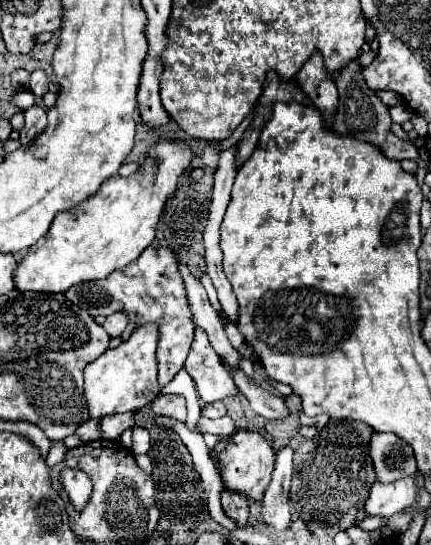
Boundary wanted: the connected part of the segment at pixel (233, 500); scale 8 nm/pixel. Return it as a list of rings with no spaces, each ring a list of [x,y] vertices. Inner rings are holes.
[[[228,490],[222,492],[222,508],[224,514],[234,520],[238,526],[248,524],[248,500],[242,498],[242,494],[230,494]]]

